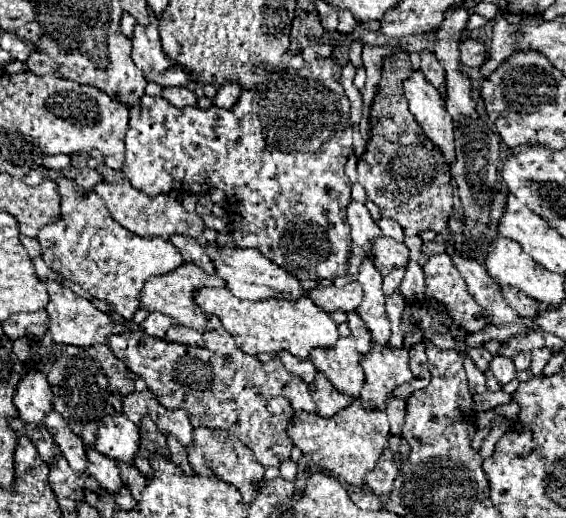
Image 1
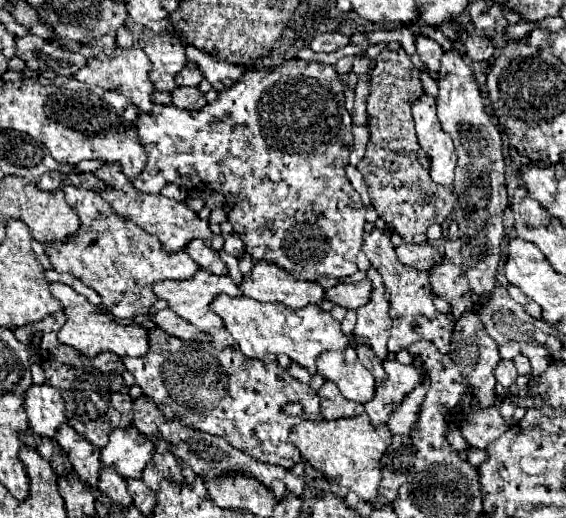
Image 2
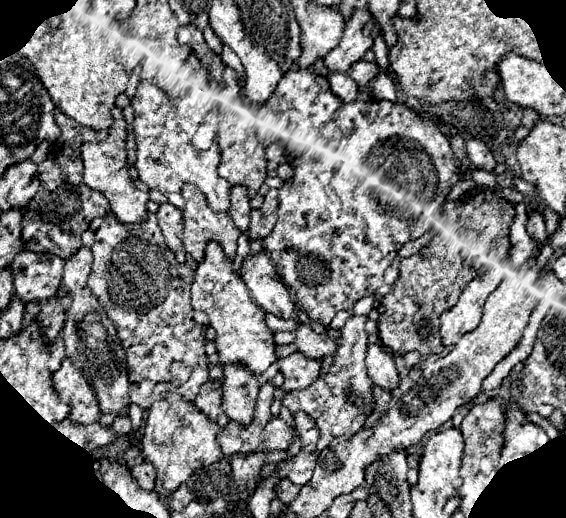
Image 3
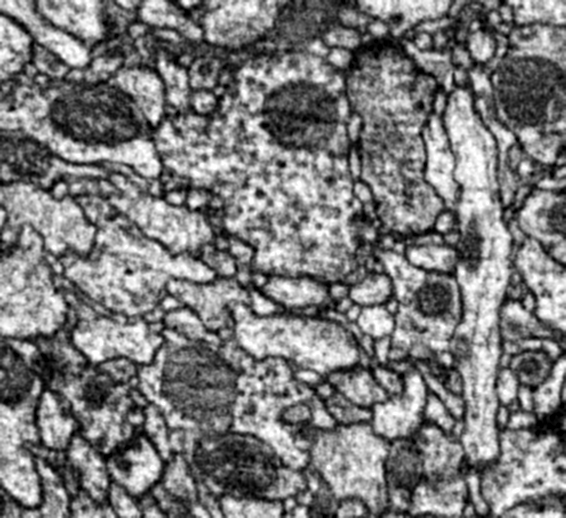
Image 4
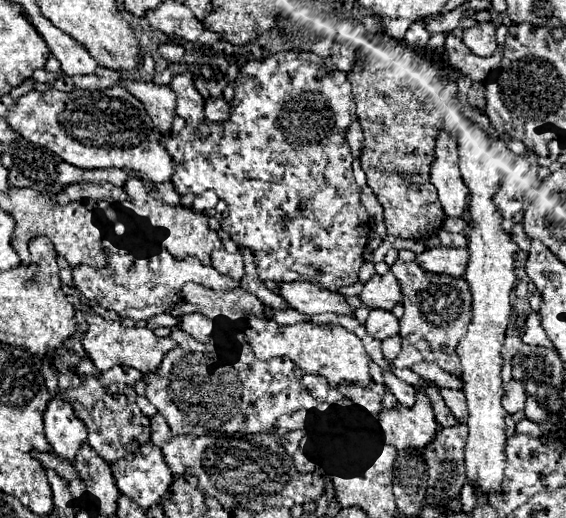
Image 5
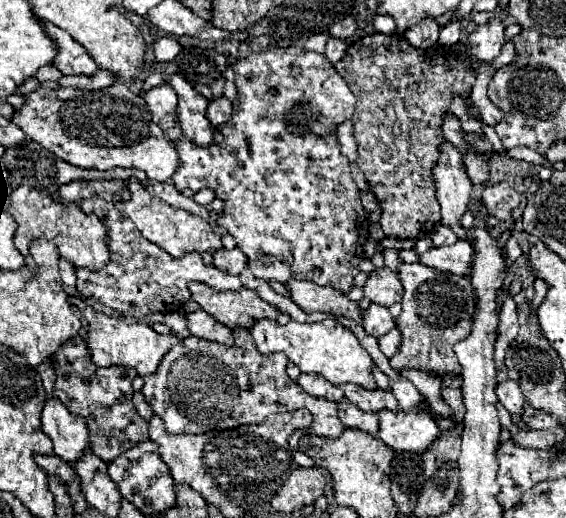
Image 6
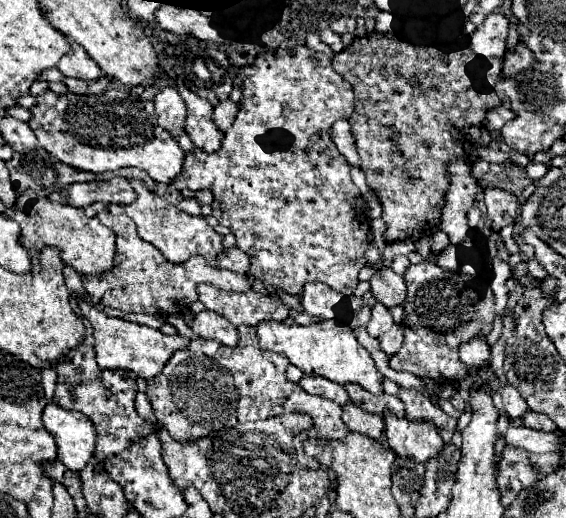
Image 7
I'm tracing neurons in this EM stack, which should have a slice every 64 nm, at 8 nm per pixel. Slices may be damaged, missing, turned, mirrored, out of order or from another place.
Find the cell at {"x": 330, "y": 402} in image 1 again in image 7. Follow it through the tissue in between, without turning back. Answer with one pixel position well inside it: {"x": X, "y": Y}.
{"x": 371, "y": 426}

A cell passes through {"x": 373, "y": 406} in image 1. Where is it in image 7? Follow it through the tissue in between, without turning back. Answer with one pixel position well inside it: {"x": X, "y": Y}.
{"x": 420, "y": 441}

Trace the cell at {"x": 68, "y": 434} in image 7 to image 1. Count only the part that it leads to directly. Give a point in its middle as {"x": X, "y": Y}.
{"x": 34, "y": 396}

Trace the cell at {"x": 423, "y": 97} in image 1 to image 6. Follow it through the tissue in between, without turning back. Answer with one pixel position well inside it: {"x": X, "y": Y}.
{"x": 454, "y": 186}

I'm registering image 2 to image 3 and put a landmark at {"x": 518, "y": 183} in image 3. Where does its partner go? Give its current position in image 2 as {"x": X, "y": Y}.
{"x": 382, "y": 30}

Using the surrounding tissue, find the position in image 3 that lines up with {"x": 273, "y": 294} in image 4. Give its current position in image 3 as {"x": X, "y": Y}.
{"x": 253, "y": 276}

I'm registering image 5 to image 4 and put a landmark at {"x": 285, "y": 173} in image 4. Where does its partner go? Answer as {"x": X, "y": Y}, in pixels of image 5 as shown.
{"x": 289, "y": 176}

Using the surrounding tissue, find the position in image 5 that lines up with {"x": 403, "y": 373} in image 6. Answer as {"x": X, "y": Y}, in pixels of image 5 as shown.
{"x": 407, "y": 376}

